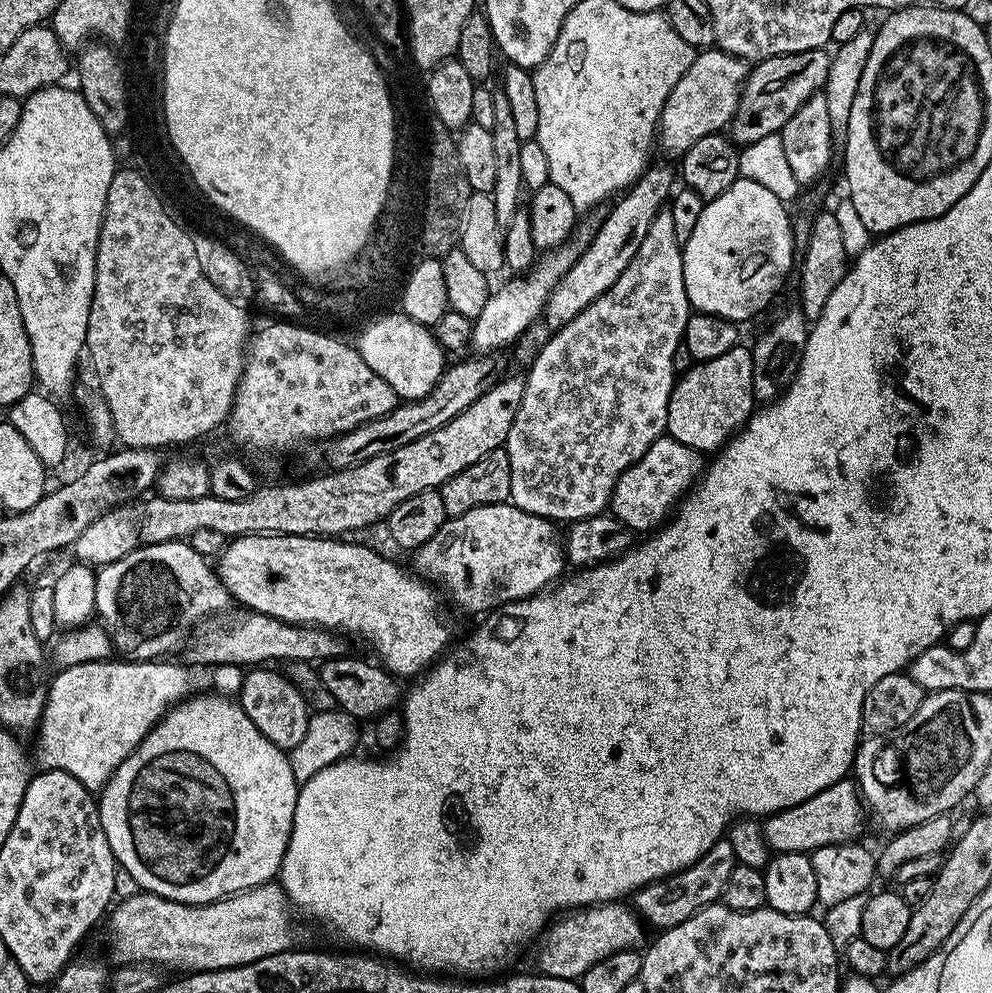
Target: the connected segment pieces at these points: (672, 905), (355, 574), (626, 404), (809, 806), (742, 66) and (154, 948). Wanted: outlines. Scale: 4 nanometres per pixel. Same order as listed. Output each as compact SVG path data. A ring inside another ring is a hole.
M722 838L698 858L689 868L684 868L676 872L673 876L667 876L664 880L656 880L652 884L647 884L635 893L635 911L638 913L645 925L656 927L656 930L673 928L686 918L690 918L696 912L701 912L709 904L715 904L723 897L726 881L730 878L730 870L736 868L736 855L734 846L730 846L727 838Z
M237 536L227 541L218 557L218 575L229 597L240 603L237 605L287 624L315 626L340 634L360 632L361 638L376 651L375 659L394 677L419 677L444 655L450 644L448 628L440 617L441 597L437 589L419 575L408 573L402 565L379 556L374 549L346 541L323 536Z
M667 206L650 222L650 230L646 230L646 238L642 238L642 246L630 258L630 266L622 270L618 282L606 290L593 304L588 304L568 324L563 324L549 335L545 344L539 345L534 359L531 361L532 369L526 372L524 393L522 394L522 406L518 406L518 414L514 418L514 426L510 426L510 434L506 441L508 457L510 458L510 494L511 503L517 504L522 510L526 510L535 516L545 516L553 522L571 522L601 515L612 503L612 487L616 480L625 472L659 436L665 435L668 426L668 403L674 383L674 350L684 339L686 322L690 315L690 305L686 294L686 282L682 278L682 258L684 253L682 245L674 234L674 218L670 216Z
M845 778L834 782L834 786L826 786L814 798L806 798L806 802L798 802L798 806L790 806L781 812L775 812L763 821L764 837L773 853L803 852L811 854L816 848L831 844L847 844L857 839L864 828L864 812L866 804L862 799L859 787Z
M713 46L695 53L682 78L678 78L678 86L670 90L670 98L666 98L664 109L658 125L658 148L668 156L683 156L698 138L706 138L706 134L724 132L731 125L732 116L740 101L740 90L748 79L749 65L737 56L721 52Z
M276 882L235 892L212 904L183 904L143 890L135 894L117 903L106 920L108 944L120 964L155 964L164 970L173 968L176 974L191 974L246 966L295 945L294 912Z

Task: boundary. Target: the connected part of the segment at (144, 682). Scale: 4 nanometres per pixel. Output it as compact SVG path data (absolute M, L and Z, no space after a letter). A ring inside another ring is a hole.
M109 658L106 660L95 660L94 662L82 662L78 666L70 666L69 668L60 668L56 677L51 677L48 685L48 700L44 704L44 713L40 719L40 726L36 740L36 760L40 763L41 769L57 768L63 772L69 772L74 778L78 778L78 782L82 782L82 786L86 786L88 791L96 794L104 787L104 784L112 777L114 770L118 770L118 766L122 766L122 762L130 755L134 749L140 745L142 738L146 738L146 734L153 728L163 716L165 716L169 708L181 704L193 696L201 694L216 693L229 698L235 697L239 693L242 682L244 681L244 672L241 665L238 664L193 664L191 662L184 664L168 664L172 662L161 662L160 660L129 660L127 658Z

